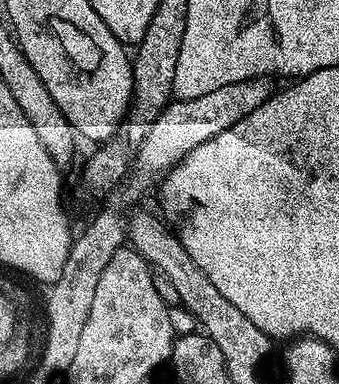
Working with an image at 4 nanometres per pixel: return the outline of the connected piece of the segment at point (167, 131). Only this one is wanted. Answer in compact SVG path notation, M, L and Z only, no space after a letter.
M260 75L257 79L222 85L222 89L214 89L214 93L202 93L202 97L176 99L169 103L160 116L147 124L148 132L144 135L144 144L141 145L136 159L134 155L136 176L132 179L133 185L140 191L147 187L155 188L180 160L198 149L198 145L218 137L218 133L238 125L242 117L254 113L258 105L262 105L274 94L271 82L273 80L269 76Z

